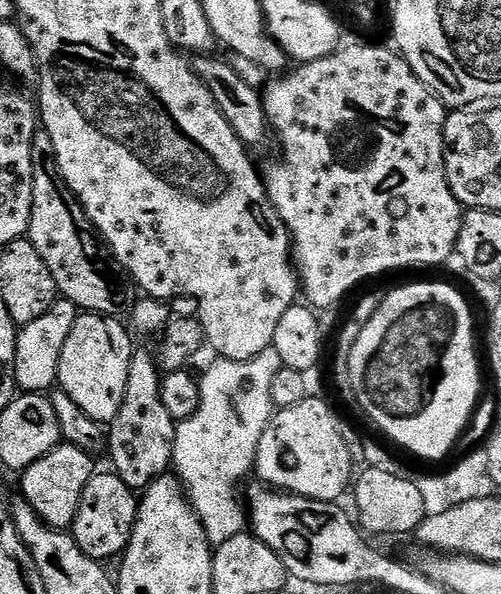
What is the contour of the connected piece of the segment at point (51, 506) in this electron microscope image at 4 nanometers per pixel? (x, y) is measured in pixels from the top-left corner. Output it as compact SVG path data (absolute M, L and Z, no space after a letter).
M65 442L57 445L49 455L43 455L34 465L25 467L19 476L22 498L28 502L38 513L43 523L57 529L71 528L74 517L78 513L78 505L82 501L82 493L86 485L92 480L94 468L92 468L91 454L75 444Z

